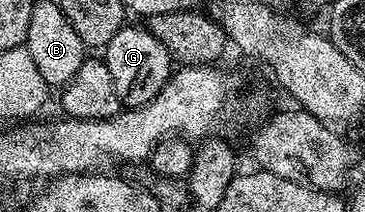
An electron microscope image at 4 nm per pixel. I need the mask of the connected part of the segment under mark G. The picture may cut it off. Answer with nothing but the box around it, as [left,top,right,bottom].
[102,26,174,109]

